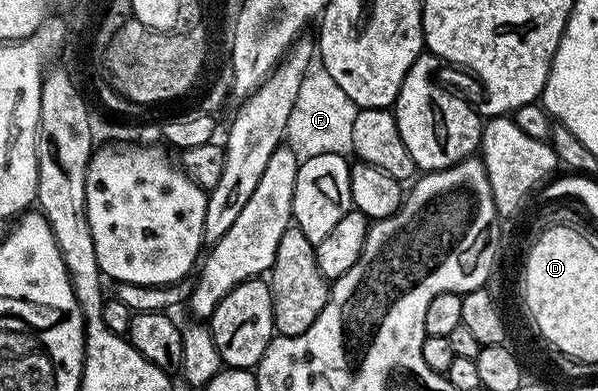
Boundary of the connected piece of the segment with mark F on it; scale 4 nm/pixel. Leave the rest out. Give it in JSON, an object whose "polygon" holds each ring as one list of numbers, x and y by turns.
{"polygon":[[320,63,309,66,303,84,299,86,299,95,295,95,295,107,291,107,291,119,287,119,285,141,288,148,296,151,298,158,315,155,348,154,353,147,351,134,355,127,357,104,327,75]]}

